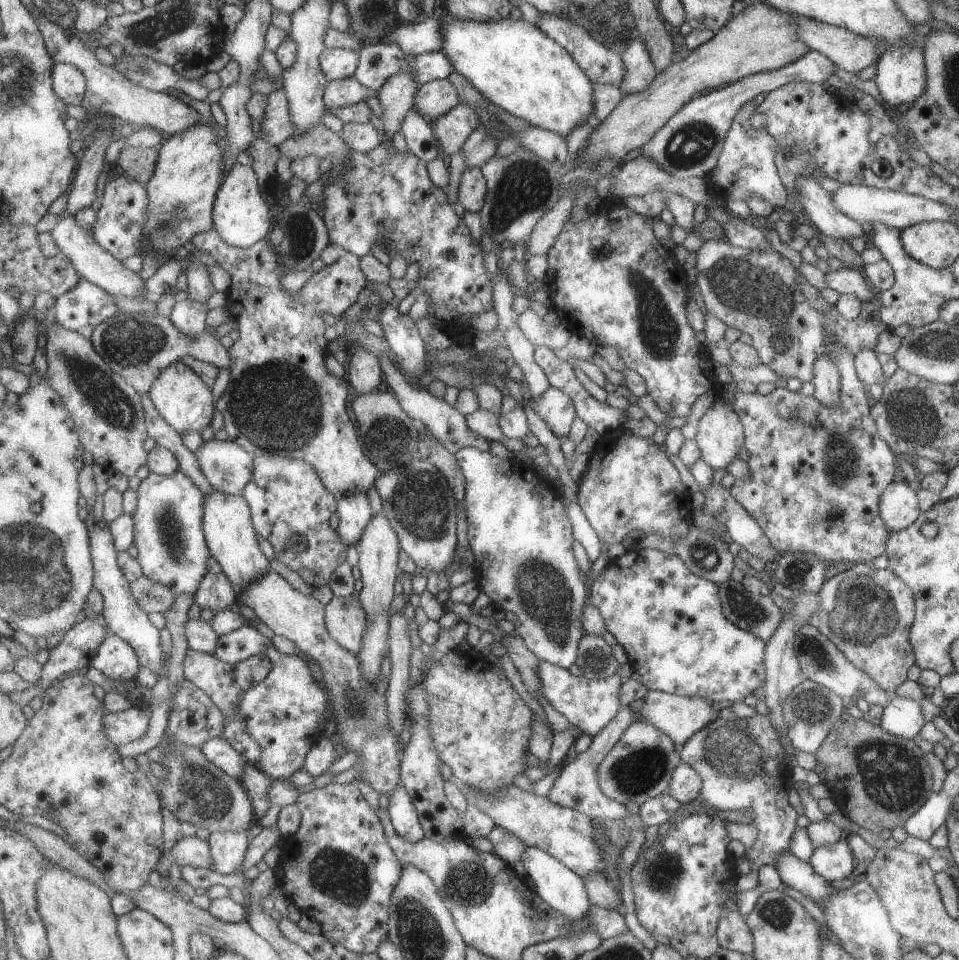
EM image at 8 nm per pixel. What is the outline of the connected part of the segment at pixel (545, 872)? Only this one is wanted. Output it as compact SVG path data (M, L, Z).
M535 846L527 847L522 858L522 862L528 872L528 877L533 880L535 890L539 896L543 897L543 902L547 902L551 908L555 908L559 914L563 914L569 920L579 920L590 907L590 899L586 893L586 885L579 873L571 870L559 858L555 858L550 852L545 852L542 848Z

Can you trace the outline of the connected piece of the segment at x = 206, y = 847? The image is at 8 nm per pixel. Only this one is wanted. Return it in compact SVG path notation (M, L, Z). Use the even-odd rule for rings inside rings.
M185 836L168 852L164 853L172 864L197 868L209 868L212 866L211 844L208 840L201 840L199 836Z

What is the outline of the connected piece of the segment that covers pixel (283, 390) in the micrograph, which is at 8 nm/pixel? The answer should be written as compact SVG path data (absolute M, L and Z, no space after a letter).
M217 230L199 233L190 241L190 247L201 249L217 261L229 273L231 285L228 309L234 314L238 323L239 336L230 347L233 368L231 368L231 384L217 408L224 419L224 427L228 438L243 446L254 457L282 456L292 459L303 459L318 469L323 482L335 494L335 498L351 496L355 492L365 492L375 484L382 475L374 461L363 452L363 444L358 429L349 416L349 383L342 376L335 376L327 368L327 357L331 353L330 342L325 338L327 327L323 320L325 314L341 316L345 314L357 300L363 289L371 284L361 270L361 258L343 252L337 261L329 264L312 276L301 292L291 294L284 286L284 276L288 269L281 261L278 247L268 239L260 240L251 248L237 248L227 244Z

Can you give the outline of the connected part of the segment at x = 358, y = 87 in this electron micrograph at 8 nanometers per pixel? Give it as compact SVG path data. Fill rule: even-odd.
M355 77L343 80L329 81L324 94L325 104L330 110L347 108L367 100L369 97L379 97L379 91L367 88Z

